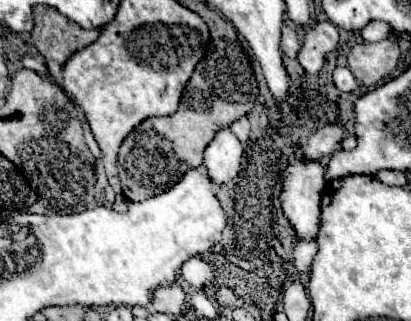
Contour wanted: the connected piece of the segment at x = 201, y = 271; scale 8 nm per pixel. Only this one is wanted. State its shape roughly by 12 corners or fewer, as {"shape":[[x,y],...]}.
{"shape":[[199,257],[181,265],[181,277],[195,287],[215,281],[215,271]]}

